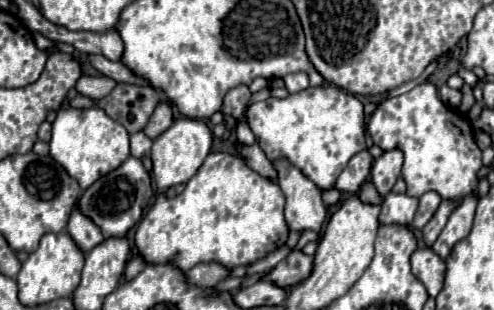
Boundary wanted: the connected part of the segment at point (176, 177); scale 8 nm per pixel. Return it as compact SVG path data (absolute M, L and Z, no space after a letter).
M177 118L171 128L167 128L161 136L153 140L151 160L153 160L153 176L157 188L163 192L175 184L185 184L203 164L213 144L213 134L203 120L195 118Z

